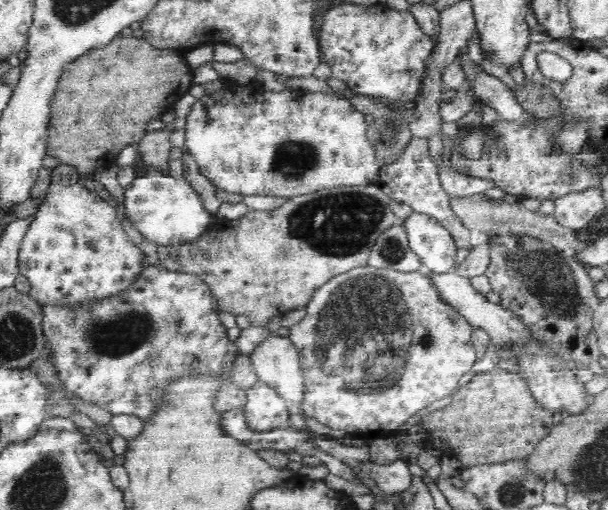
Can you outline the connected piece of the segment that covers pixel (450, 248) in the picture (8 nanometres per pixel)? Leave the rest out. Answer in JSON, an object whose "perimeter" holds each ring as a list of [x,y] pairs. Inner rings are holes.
{"perimeter":[[[414,211],[402,225],[410,248],[420,258],[424,274],[444,274],[456,268],[459,248],[447,228],[434,218]]]}

